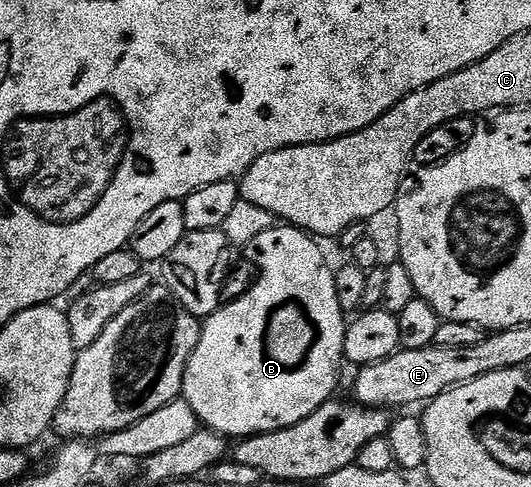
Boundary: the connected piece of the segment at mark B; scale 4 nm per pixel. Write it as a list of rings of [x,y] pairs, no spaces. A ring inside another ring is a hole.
[[[285,223],[264,231],[264,235],[256,235],[256,239],[252,239],[252,243],[245,246],[244,253],[250,256],[251,263],[258,268],[258,282],[243,297],[238,297],[235,301],[227,300],[211,317],[207,317],[201,322],[202,338],[198,340],[196,351],[192,351],[192,355],[188,359],[188,367],[184,371],[182,380],[182,397],[190,404],[192,411],[196,411],[199,422],[213,433],[219,433],[227,439],[245,439],[256,437],[260,433],[287,429],[308,419],[308,415],[312,415],[312,411],[316,411],[324,402],[335,396],[334,388],[338,385],[338,372],[341,371],[342,365],[344,366],[342,352],[344,351],[348,321],[340,307],[340,299],[336,299],[335,270],[332,265],[330,269],[321,247],[317,244],[321,245],[306,230],[295,229],[293,225]]]

